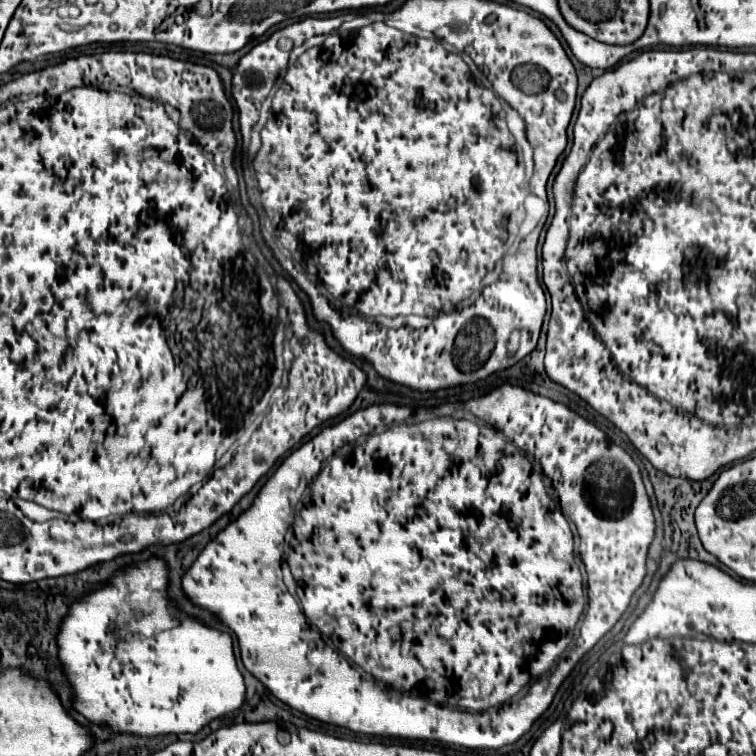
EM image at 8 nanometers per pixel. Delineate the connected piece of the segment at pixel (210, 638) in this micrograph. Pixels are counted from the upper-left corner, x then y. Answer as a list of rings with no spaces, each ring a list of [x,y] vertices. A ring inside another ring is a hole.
[[[150,559],[146,563],[136,563],[124,569],[122,575],[114,577],[112,587],[92,591],[92,595],[76,601],[72,613],[60,625],[58,635],[60,661],[64,663],[66,675],[74,687],[76,711],[94,723],[104,723],[116,731],[138,737],[154,737],[162,733],[196,733],[212,719],[236,711],[244,703],[246,693],[244,679],[232,653],[231,634],[206,627],[196,619],[185,619],[182,611],[167,597],[167,567],[165,561]],[[155,598],[158,602],[156,606],[161,606],[163,602],[163,613],[136,612],[146,607],[146,601]]]

